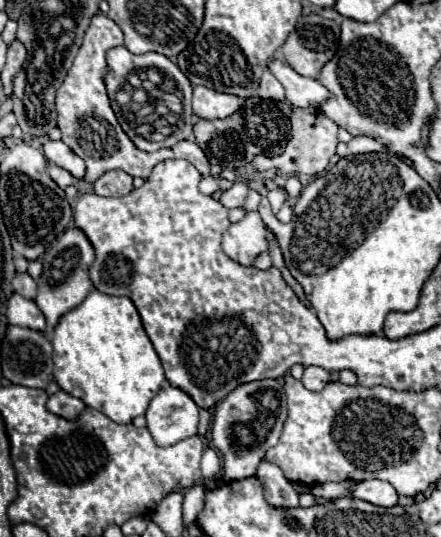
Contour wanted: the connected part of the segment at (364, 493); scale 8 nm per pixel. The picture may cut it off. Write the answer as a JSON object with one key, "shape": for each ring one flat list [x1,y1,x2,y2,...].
{"shape":[[363,480,353,488,353,496,367,500,375,506,395,506,399,500,397,490,385,480]]}

